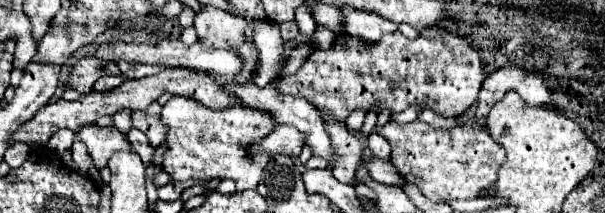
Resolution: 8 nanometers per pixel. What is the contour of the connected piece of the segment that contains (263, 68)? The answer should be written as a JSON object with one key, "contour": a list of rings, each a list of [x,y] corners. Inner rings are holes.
{"contour":[[[254,18],[252,28],[254,44],[258,44],[260,50],[260,68],[252,82],[258,84],[258,88],[264,88],[266,82],[270,82],[282,70],[280,64],[284,60],[284,42],[280,36],[278,22],[272,22],[268,18]]]}

